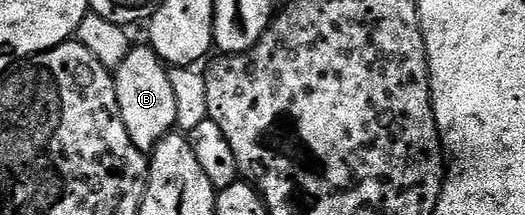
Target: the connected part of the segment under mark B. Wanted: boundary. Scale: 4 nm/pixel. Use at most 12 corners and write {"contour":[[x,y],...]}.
{"contour":[[133,45],[114,77],[122,124],[151,152],[177,129],[169,67]]}

